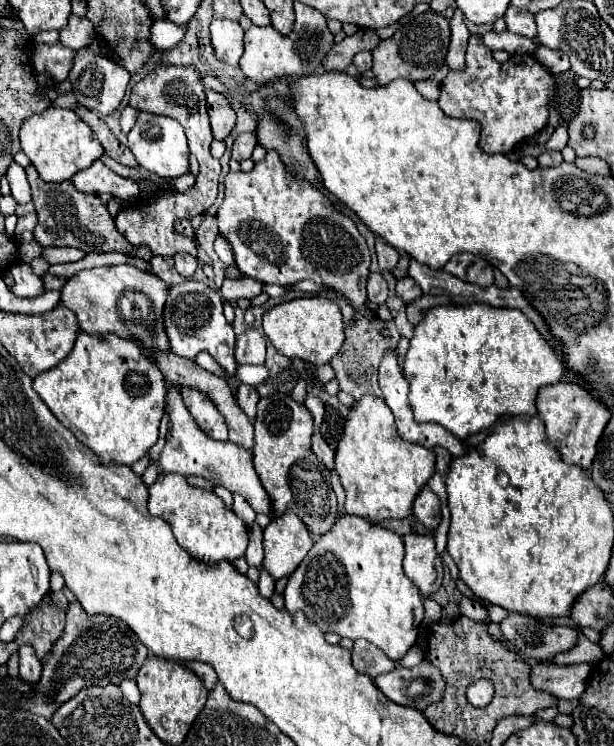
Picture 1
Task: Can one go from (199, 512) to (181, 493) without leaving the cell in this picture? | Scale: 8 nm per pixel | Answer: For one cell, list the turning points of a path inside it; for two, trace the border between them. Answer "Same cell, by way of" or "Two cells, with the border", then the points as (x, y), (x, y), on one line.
Same cell, by way of (190, 505)

